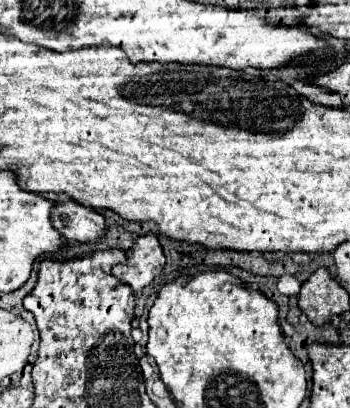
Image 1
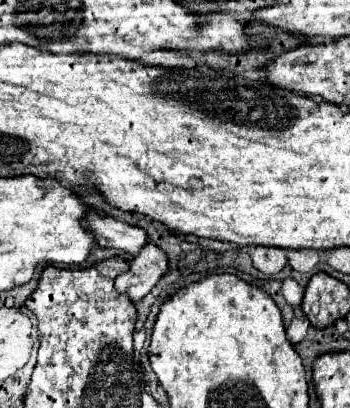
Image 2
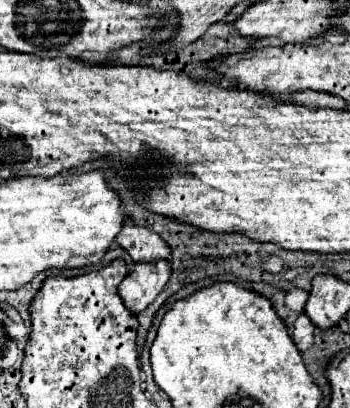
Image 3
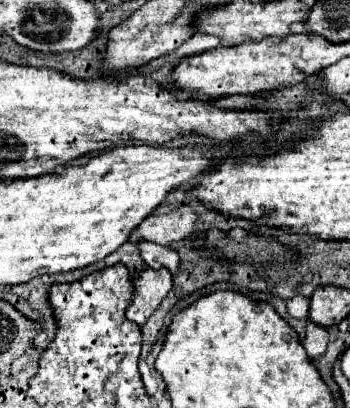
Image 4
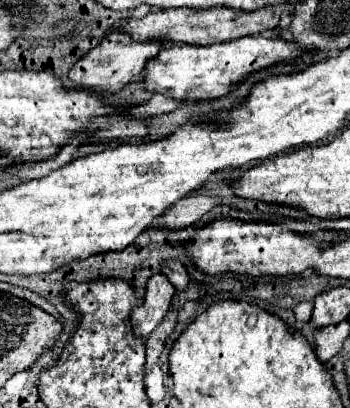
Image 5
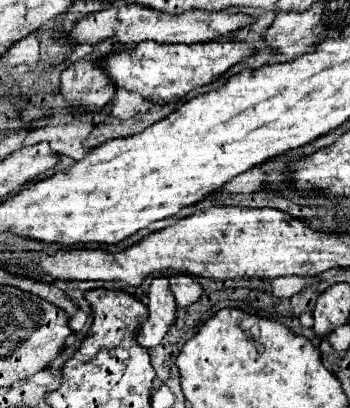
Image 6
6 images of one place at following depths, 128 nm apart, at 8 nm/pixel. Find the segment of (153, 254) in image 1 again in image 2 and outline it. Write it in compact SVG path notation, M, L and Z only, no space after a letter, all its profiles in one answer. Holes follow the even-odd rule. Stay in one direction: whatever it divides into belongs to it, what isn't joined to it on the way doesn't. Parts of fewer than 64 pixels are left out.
M146 244L130 262L130 270L116 276L116 290L126 292L132 302L142 300L168 270L168 256L156 246Z

